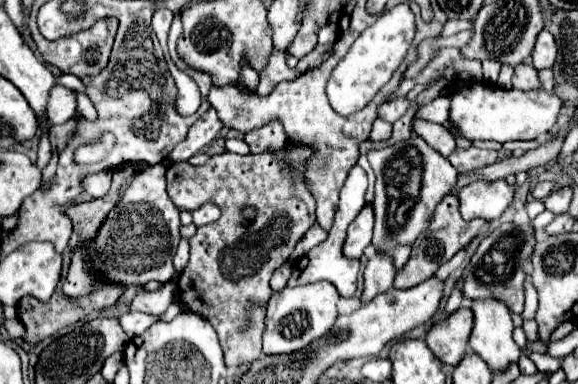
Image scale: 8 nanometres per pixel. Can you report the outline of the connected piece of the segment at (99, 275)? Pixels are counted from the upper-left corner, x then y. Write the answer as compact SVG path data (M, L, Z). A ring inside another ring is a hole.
M145 165L141 171L137 171L115 209L111 209L107 215L107 221L99 229L99 237L95 237L89 247L75 251L69 275L63 283L63 293L69 297L83 297L85 293L91 293L97 279L119 281L125 287L143 287L151 279L167 283L177 273L173 267L173 257L179 243L179 229L179 209L167 197L165 189L165 165ZM101 249L103 265L97 259Z

